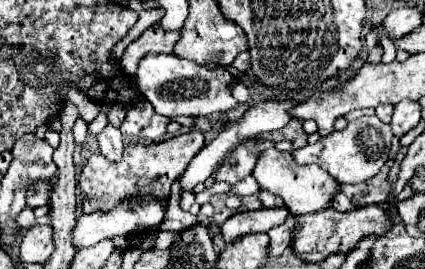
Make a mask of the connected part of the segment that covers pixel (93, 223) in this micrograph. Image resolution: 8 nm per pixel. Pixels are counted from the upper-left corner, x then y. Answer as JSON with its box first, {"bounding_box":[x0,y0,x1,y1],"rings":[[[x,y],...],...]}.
{"bounding_box":[73,200,167,248],"rings":[[[153,200],[153,202],[127,202],[127,204],[123,202],[107,212],[81,214],[73,228],[73,244],[75,244],[75,248],[85,248],[85,246],[93,246],[105,238],[131,236],[139,228],[155,228],[163,222],[165,212],[167,212],[167,200]]]}

